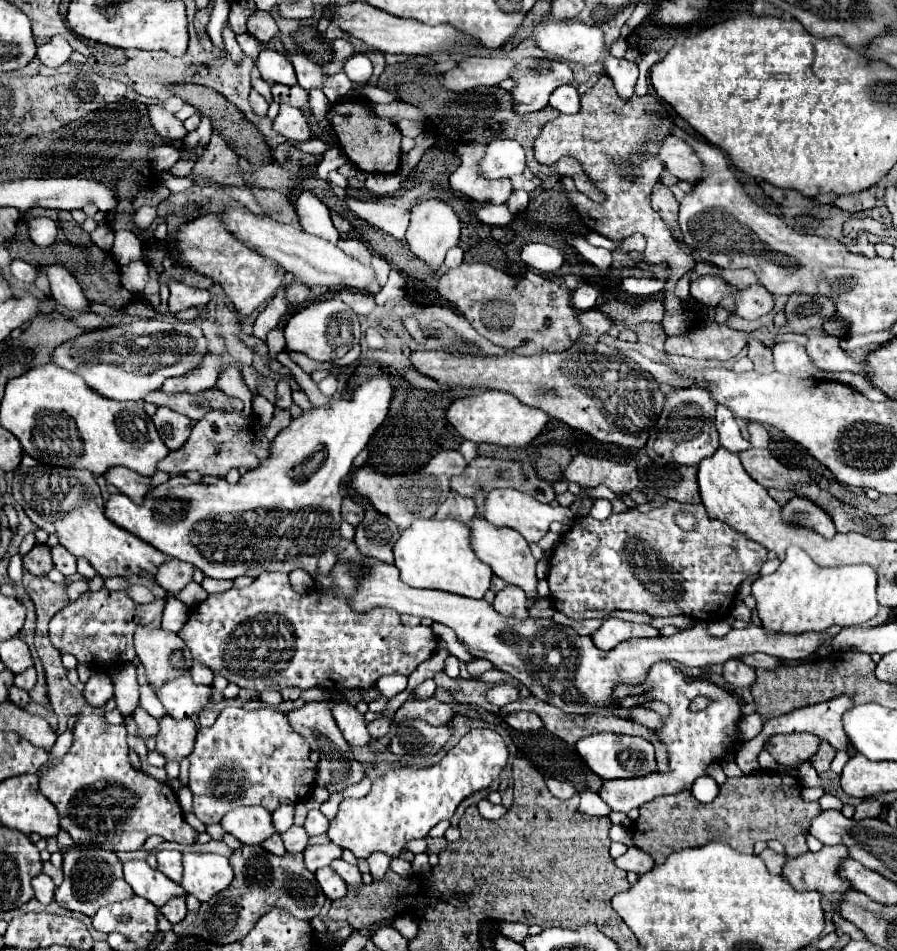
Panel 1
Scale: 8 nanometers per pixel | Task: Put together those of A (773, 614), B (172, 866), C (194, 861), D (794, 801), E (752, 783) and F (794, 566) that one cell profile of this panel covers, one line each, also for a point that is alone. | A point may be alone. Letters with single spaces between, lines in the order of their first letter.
A F
B
C
D E

